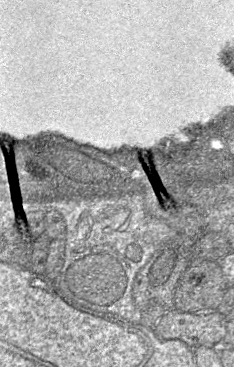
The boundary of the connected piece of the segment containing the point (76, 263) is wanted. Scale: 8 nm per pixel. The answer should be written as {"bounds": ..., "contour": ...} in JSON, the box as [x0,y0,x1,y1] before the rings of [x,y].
{"bounds":[41,196,179,325],"contour":[[[140,196],[41,202],[41,215],[46,215],[51,211],[58,212],[66,225],[65,262],[58,278],[53,280],[58,290],[70,299],[72,306],[78,310],[87,313],[113,314],[140,325],[140,313],[132,294],[136,275],[161,245],[174,240],[179,233],[163,221],[150,215],[145,210]]]}

